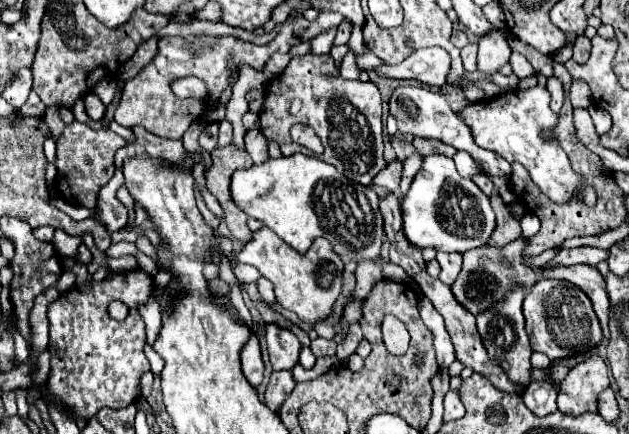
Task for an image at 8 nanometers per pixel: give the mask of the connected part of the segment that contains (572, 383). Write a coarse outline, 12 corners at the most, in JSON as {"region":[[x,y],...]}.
{"region":[[600,356],[576,364],[558,390],[568,416],[596,412],[608,388]]}

